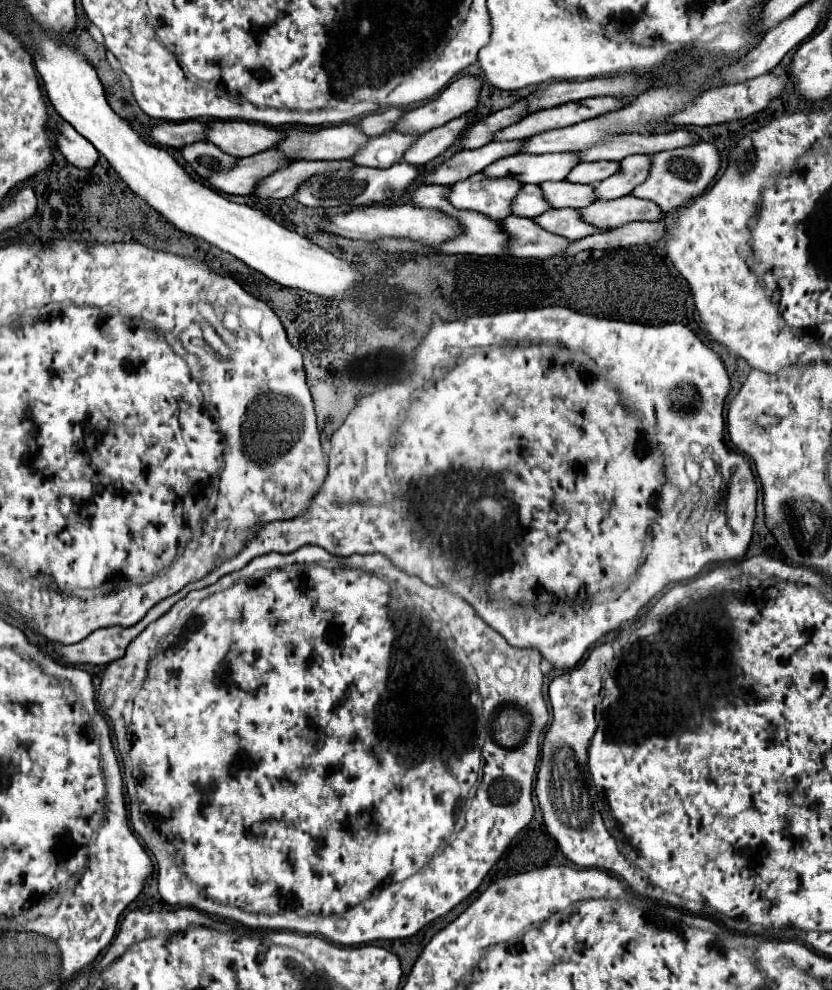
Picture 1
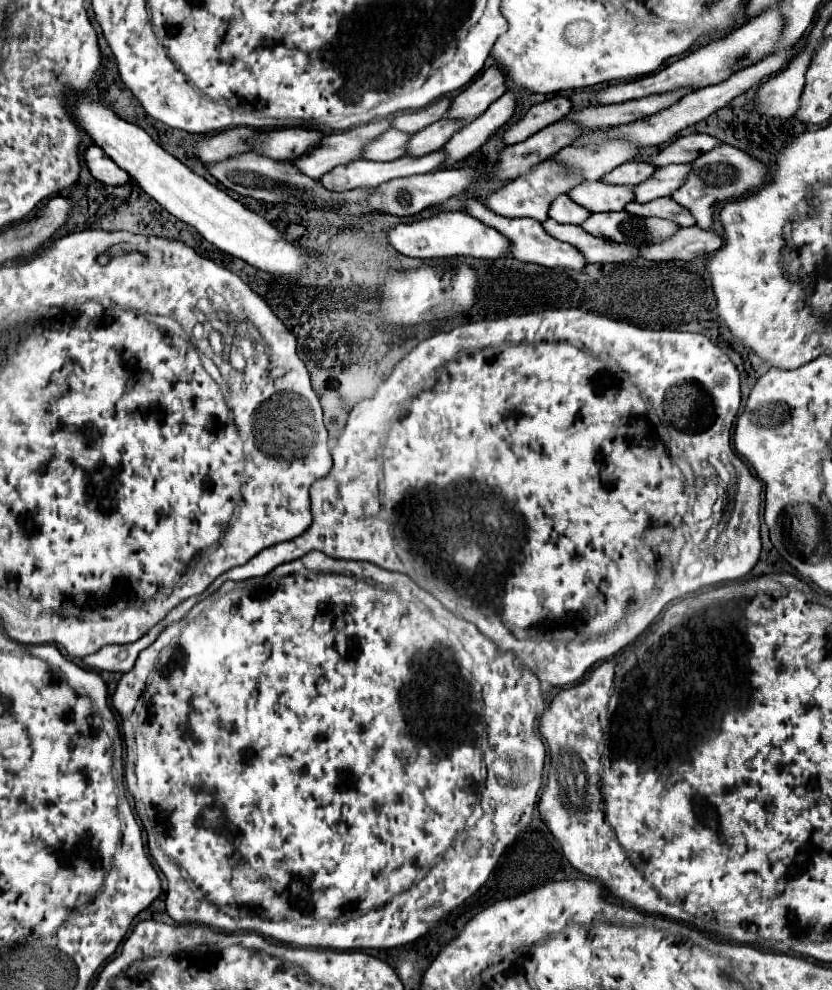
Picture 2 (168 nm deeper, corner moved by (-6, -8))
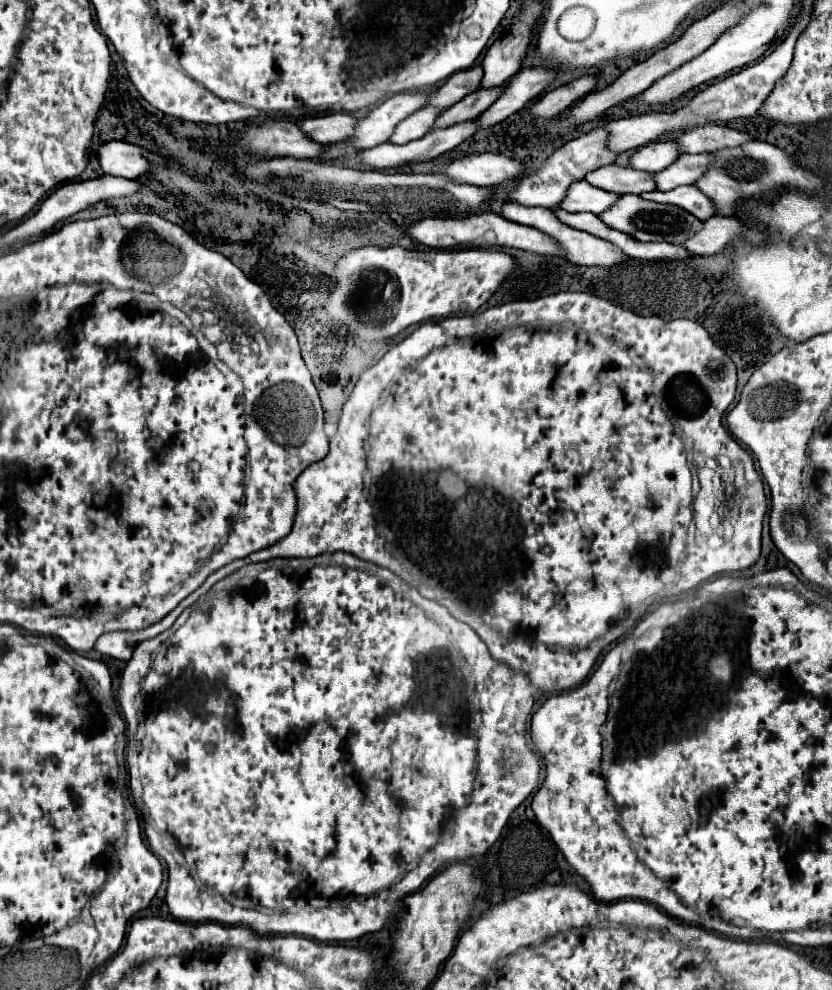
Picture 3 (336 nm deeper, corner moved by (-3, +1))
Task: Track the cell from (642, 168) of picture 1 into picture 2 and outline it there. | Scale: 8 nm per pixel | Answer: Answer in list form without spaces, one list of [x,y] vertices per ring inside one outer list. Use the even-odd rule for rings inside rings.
[[[689,165],[657,167],[655,173],[649,179],[645,179],[645,183],[639,183],[637,187],[633,187],[635,201],[637,203],[647,203],[651,199],[671,195],[685,181],[689,169],[691,169]]]

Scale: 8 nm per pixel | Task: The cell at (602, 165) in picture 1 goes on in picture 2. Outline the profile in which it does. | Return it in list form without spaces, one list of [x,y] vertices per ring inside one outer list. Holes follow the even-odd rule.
[[[627,161],[627,163],[619,165],[617,169],[609,171],[605,177],[601,177],[601,181],[609,183],[609,185],[627,185],[627,187],[633,187],[633,185],[645,181],[653,171],[655,171],[655,167],[649,165],[649,163]]]

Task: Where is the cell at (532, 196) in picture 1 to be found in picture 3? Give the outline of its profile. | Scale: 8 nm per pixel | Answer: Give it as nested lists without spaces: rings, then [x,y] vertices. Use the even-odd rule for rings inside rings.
[[[586,180],[574,182],[566,194],[566,198],[560,202],[560,206],[568,212],[592,212],[602,214],[612,206],[620,194],[610,194],[606,190],[598,190],[596,186],[590,186]]]

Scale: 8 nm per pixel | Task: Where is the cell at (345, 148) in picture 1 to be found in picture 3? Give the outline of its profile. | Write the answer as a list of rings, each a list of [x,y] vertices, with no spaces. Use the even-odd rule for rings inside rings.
[[[426,106],[426,108],[418,110],[418,112],[414,112],[412,116],[408,116],[406,120],[402,120],[402,122],[396,126],[390,142],[392,142],[392,144],[406,144],[406,142],[410,142],[410,140],[422,138],[422,136],[432,128],[432,124],[436,122],[436,118],[438,118],[442,112],[444,112],[444,110],[434,110],[434,106]]]

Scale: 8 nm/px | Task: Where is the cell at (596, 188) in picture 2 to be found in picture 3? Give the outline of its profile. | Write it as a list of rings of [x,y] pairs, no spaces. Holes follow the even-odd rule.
[[[616,164],[602,166],[602,168],[586,174],[586,180],[592,186],[598,186],[602,190],[608,190],[608,192],[614,192],[620,196],[656,190],[652,174],[646,174],[642,170],[634,170],[634,168],[622,168]]]

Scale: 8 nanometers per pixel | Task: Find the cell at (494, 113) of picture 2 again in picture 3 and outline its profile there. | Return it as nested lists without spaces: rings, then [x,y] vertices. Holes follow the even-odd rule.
[[[546,66],[538,68],[522,68],[516,76],[510,78],[510,84],[506,86],[504,94],[494,102],[480,118],[480,128],[488,128],[492,124],[498,124],[506,120],[508,116],[522,110],[528,102],[538,98],[548,84],[556,78],[556,70],[550,70]]]

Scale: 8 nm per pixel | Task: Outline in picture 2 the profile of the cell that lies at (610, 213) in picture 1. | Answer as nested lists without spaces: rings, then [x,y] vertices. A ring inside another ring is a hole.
[[[669,197],[653,199],[649,203],[629,203],[629,207],[625,207],[625,211],[629,215],[637,215],[637,217],[661,217],[661,219],[669,219],[673,223],[679,223],[679,227],[691,227],[691,225],[695,225],[695,221],[689,215],[689,211],[685,211],[681,205],[677,205]]]

